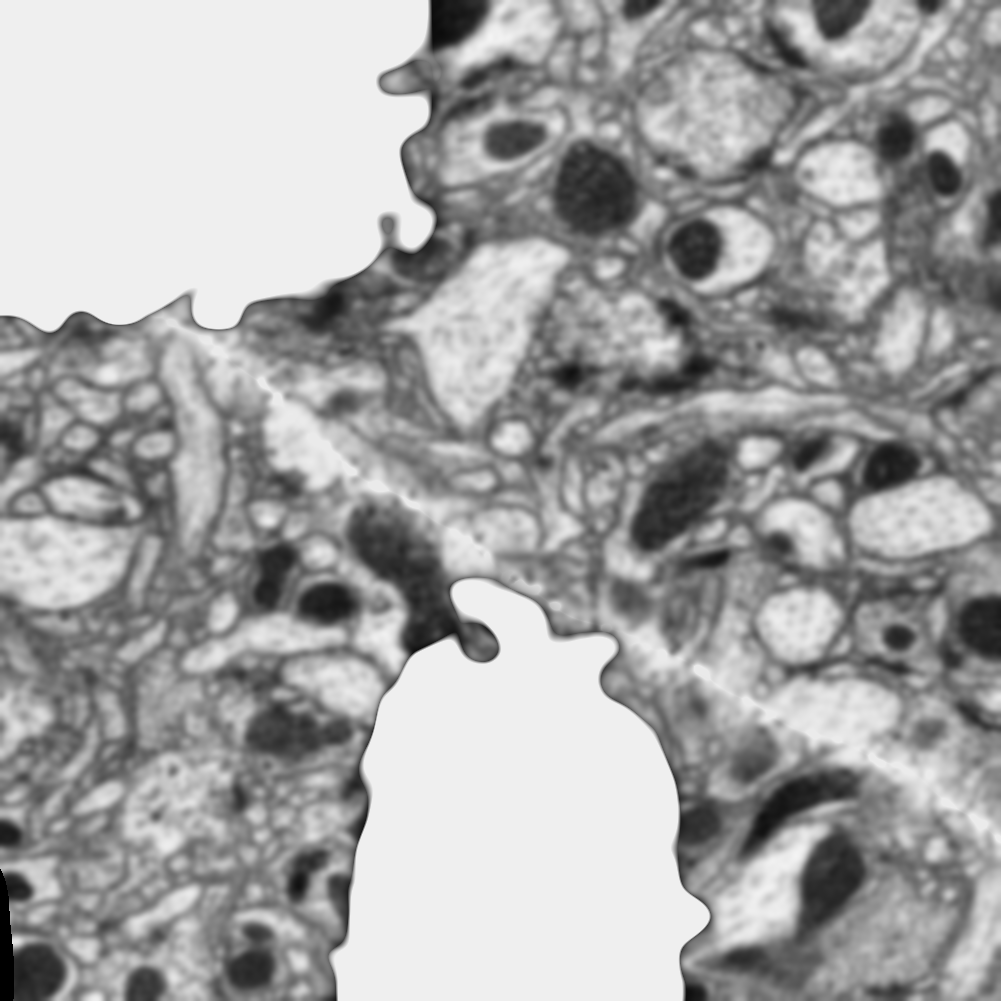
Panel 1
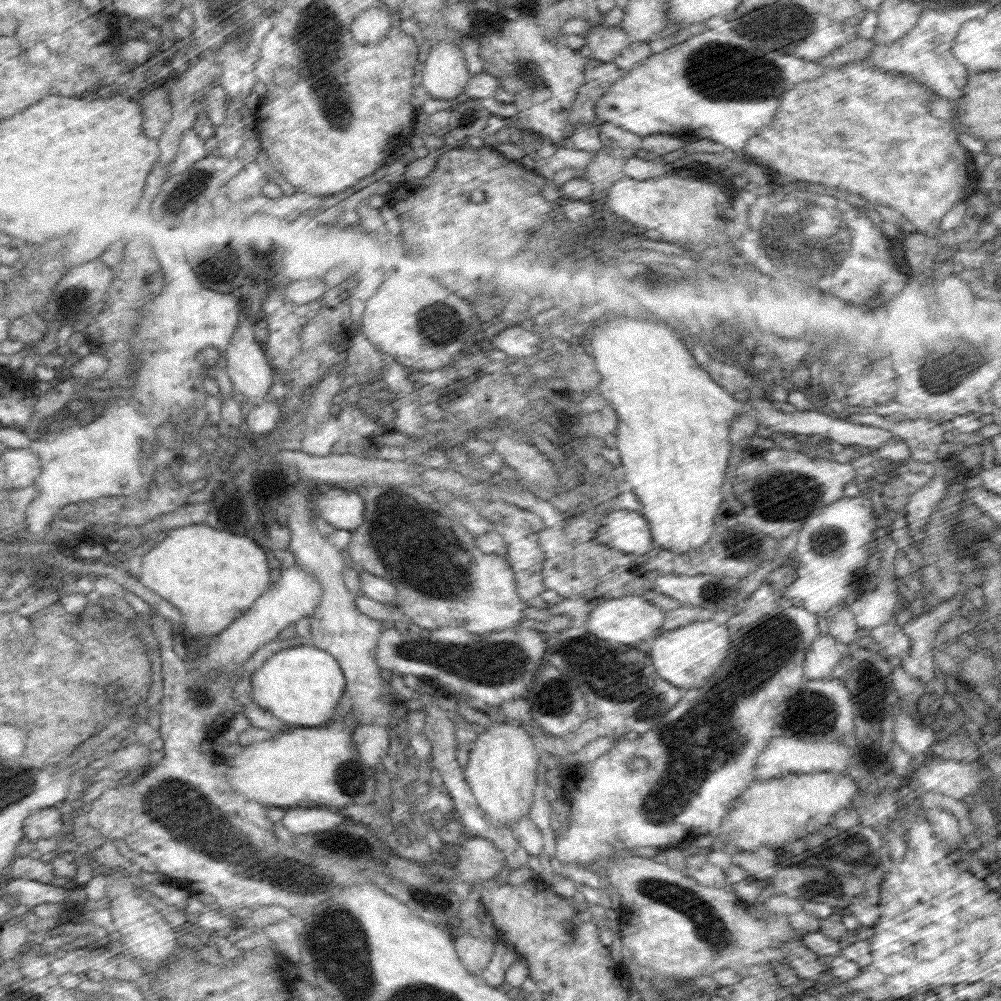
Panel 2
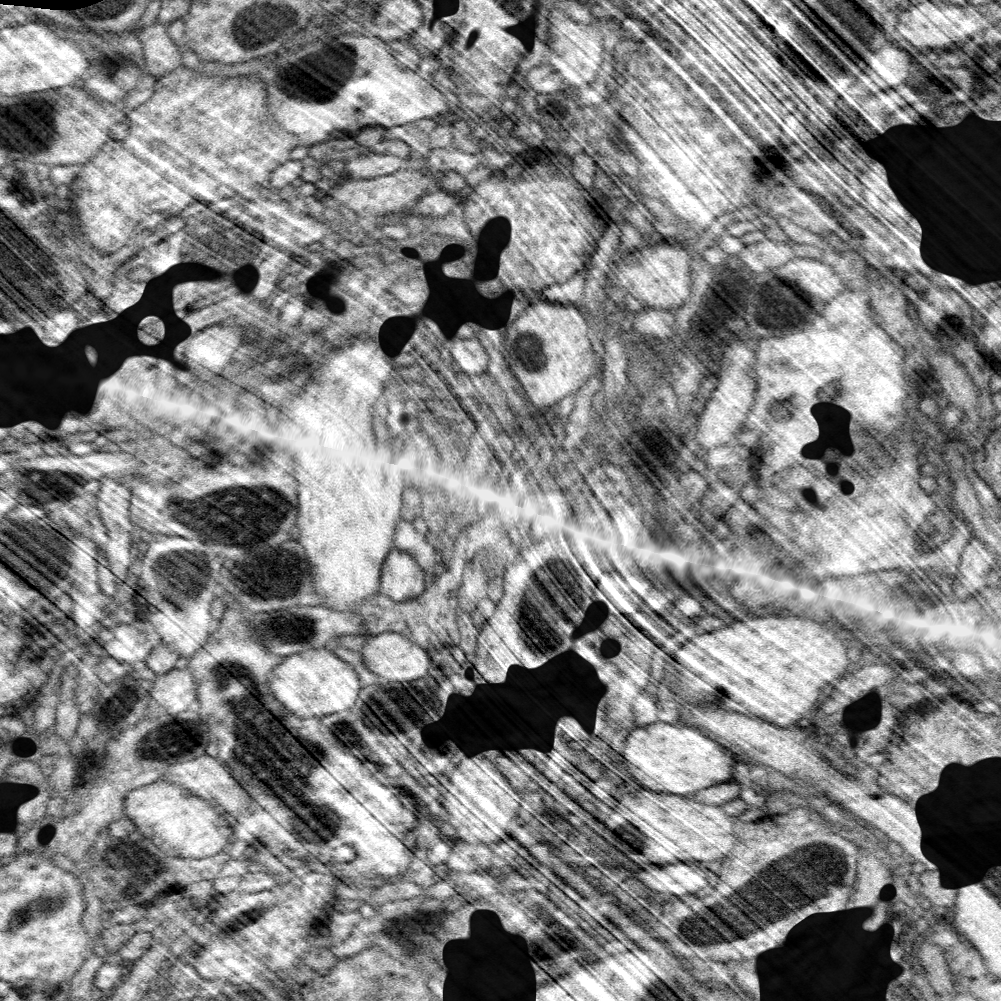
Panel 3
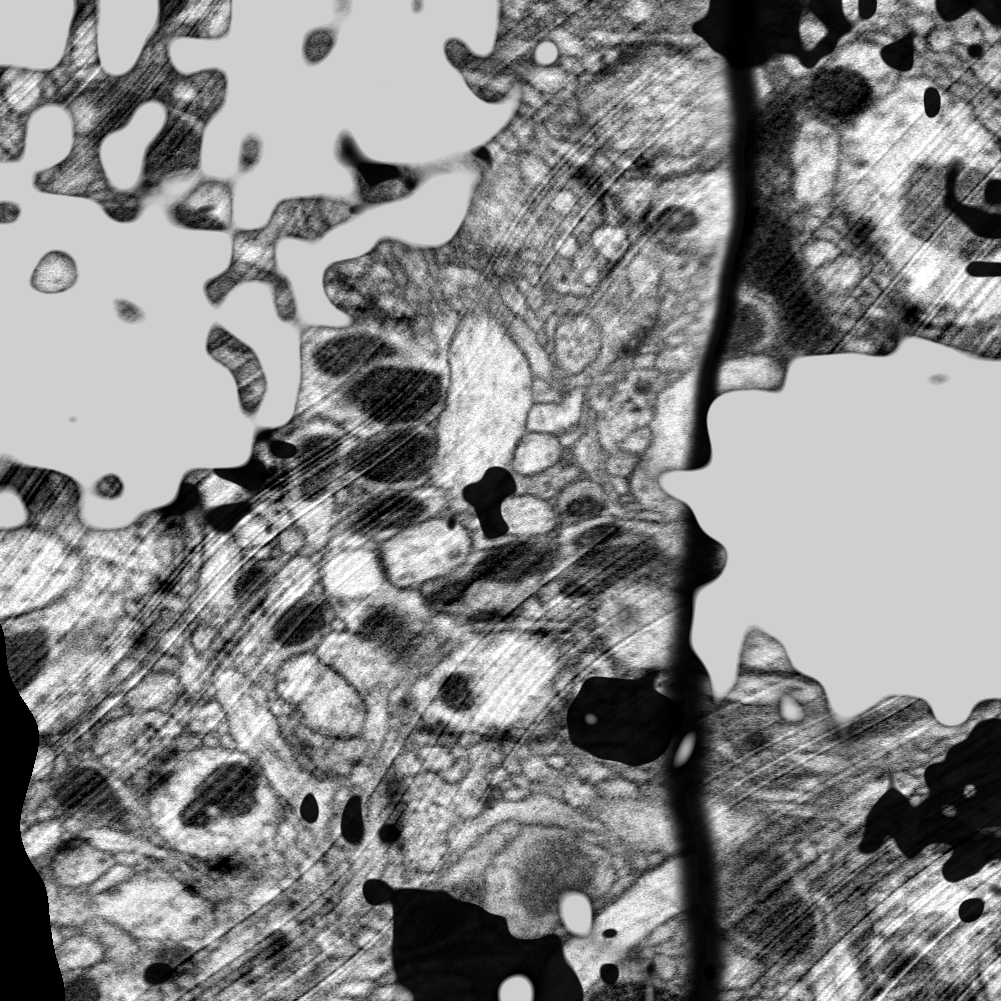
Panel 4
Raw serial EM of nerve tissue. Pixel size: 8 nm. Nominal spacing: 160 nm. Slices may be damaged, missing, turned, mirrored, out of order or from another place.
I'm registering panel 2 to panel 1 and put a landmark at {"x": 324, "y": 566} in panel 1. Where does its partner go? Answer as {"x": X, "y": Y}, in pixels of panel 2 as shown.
{"x": 813, "y": 673}

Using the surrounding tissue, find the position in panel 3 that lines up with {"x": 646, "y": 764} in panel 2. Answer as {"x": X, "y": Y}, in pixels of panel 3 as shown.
{"x": 336, "y": 788}

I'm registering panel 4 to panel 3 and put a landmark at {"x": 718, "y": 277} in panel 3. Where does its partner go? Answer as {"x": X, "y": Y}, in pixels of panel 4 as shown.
{"x": 774, "y": 80}

